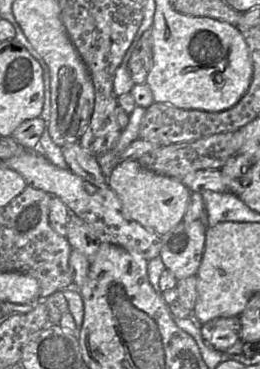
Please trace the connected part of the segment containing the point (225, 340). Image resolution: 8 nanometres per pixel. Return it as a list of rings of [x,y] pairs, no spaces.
[[[238,316],[219,317],[201,327],[203,340],[218,351],[226,351],[240,340],[241,323]]]

